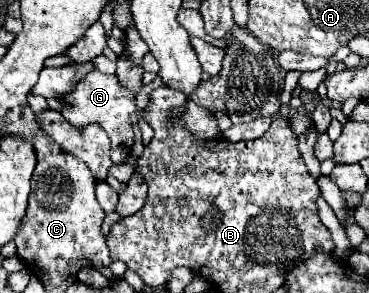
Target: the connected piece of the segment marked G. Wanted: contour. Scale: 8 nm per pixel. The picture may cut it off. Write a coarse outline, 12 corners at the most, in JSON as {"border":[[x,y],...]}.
{"border":[[92,70],[64,96],[62,116],[100,124],[112,162],[130,154],[136,98],[116,76]]}

